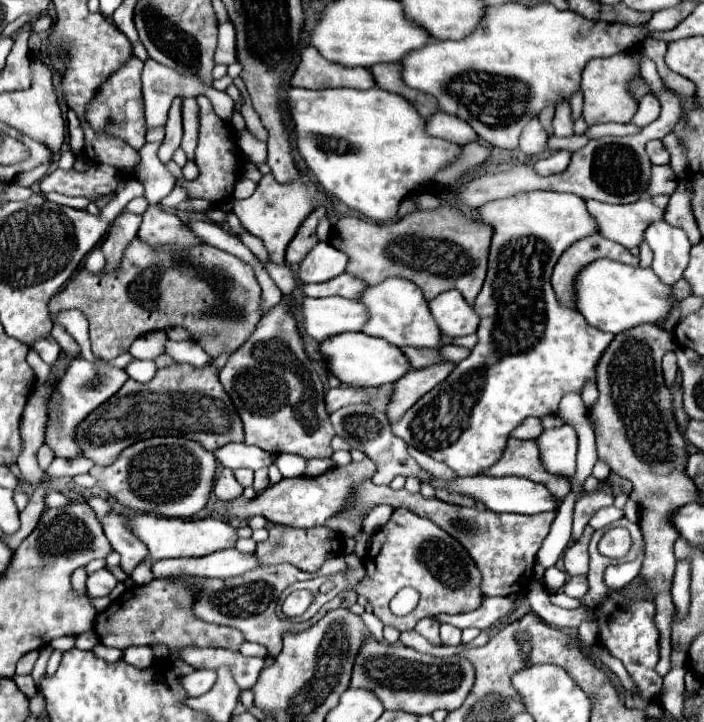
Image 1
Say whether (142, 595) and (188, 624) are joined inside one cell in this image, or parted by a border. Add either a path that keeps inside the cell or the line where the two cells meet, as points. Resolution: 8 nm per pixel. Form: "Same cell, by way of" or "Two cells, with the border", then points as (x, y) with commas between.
Same cell, by way of (167, 611)

